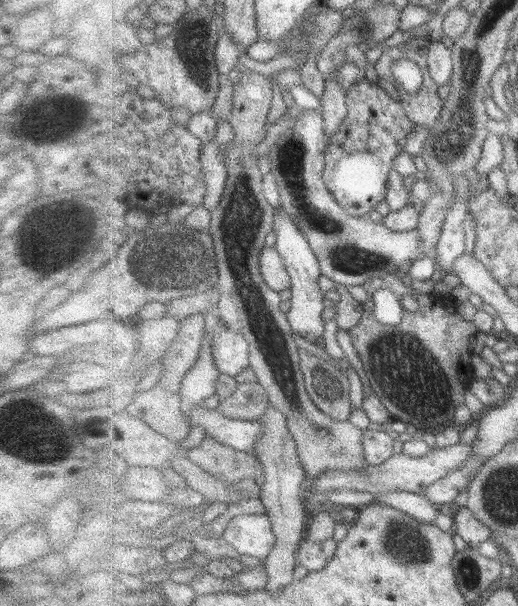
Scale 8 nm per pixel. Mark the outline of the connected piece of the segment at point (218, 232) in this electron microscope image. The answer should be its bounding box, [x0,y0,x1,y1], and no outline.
[209,72,369,477]

